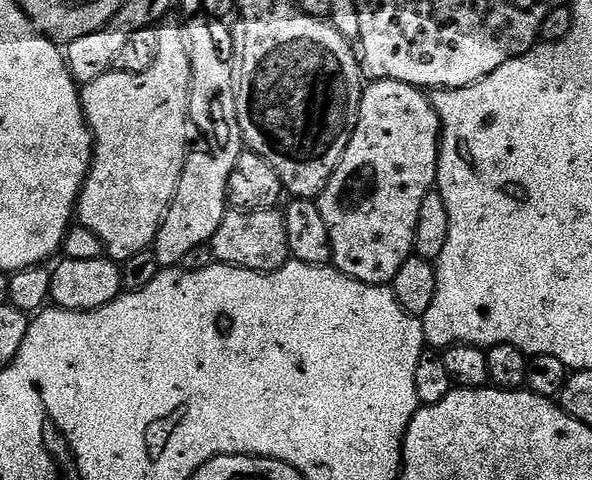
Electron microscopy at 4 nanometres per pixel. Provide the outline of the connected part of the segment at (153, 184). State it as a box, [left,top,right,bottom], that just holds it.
[77,22,191,265]

